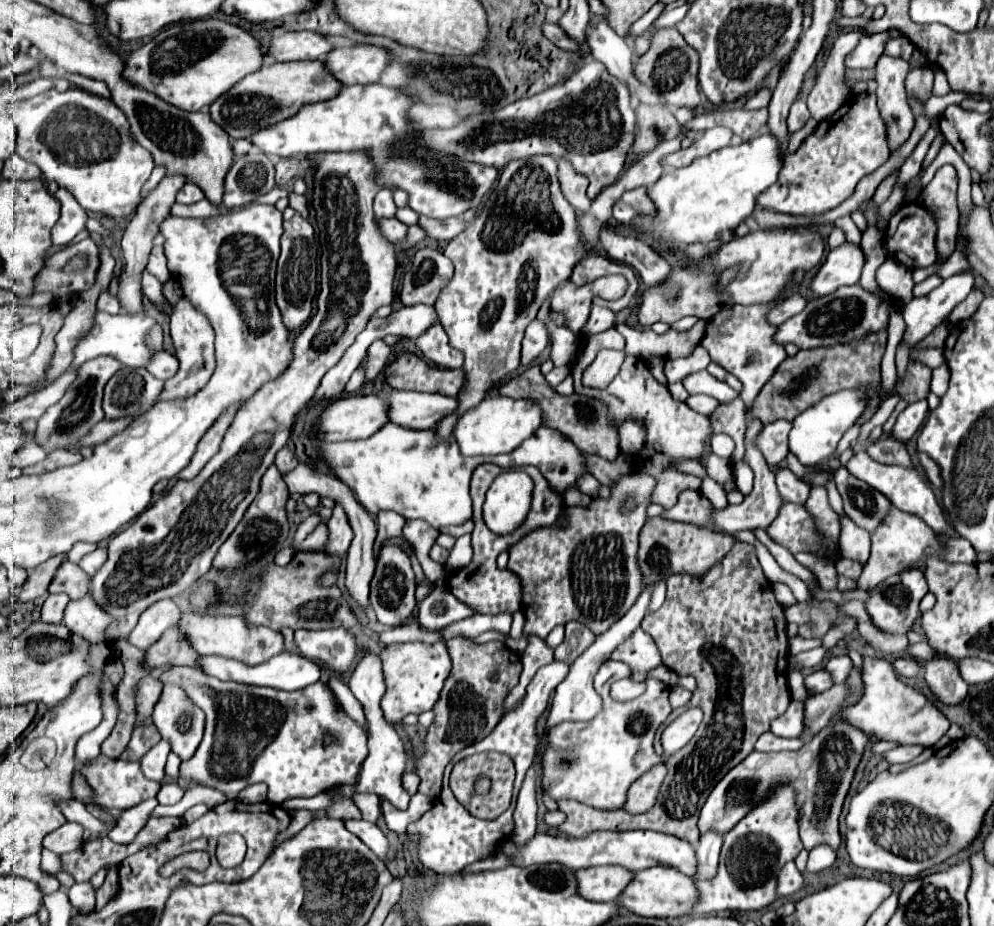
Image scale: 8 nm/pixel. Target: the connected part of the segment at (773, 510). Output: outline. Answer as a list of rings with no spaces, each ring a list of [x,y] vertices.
[[[751,420],[749,428],[747,428],[747,434],[745,434],[745,460],[749,462],[751,470],[755,472],[755,486],[753,486],[753,492],[749,496],[745,496],[745,500],[737,506],[727,506],[725,510],[715,510],[715,524],[727,532],[737,532],[737,530],[753,530],[753,528],[763,528],[767,530],[771,526],[771,522],[777,518],[781,506],[785,504],[779,490],[777,490],[777,484],[775,484],[775,474],[773,470],[769,470],[763,454],[759,454],[757,448],[753,448],[753,438],[757,436],[757,430],[761,430],[761,422],[755,422]]]

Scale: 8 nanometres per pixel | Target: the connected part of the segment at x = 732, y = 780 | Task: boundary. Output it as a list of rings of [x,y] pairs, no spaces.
[[[843,722],[829,724],[825,730],[813,736],[801,750],[797,752],[779,752],[779,754],[765,754],[753,750],[743,762],[739,762],[733,770],[729,770],[723,780],[715,786],[715,790],[709,794],[705,806],[699,814],[699,830],[717,830],[721,834],[729,832],[745,814],[751,810],[753,802],[759,802],[769,792],[769,786],[773,782],[779,782],[785,778],[795,790],[797,790],[797,804],[801,810],[801,822],[799,822],[799,834],[803,840],[803,846],[807,850],[815,848],[821,842],[831,844],[833,848],[839,846],[841,834],[839,834],[839,812],[849,788],[851,774],[861,760],[863,748],[869,742],[867,734],[861,734],[861,730],[847,726]]]

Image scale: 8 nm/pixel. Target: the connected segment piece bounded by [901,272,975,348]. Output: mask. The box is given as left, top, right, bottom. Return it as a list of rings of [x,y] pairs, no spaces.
[[[971,272],[955,274],[955,276],[947,278],[947,280],[943,280],[943,284],[941,284],[939,288],[935,288],[933,292],[929,292],[927,296],[913,298],[909,304],[905,304],[905,306],[901,308],[901,314],[903,314],[903,318],[905,318],[907,328],[905,328],[905,334],[903,334],[903,338],[901,338],[901,344],[907,346],[907,348],[915,348],[915,346],[917,346],[921,340],[925,340],[935,328],[939,328],[941,324],[949,322],[949,316],[951,316],[953,308],[955,308],[959,302],[963,302],[963,300],[969,296],[969,292],[973,290],[973,280],[975,280],[975,276],[973,276]]]

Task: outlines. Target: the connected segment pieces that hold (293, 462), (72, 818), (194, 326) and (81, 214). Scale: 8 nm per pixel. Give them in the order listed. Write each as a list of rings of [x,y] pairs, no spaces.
[[[285,446],[285,448],[281,448],[281,450],[277,452],[277,456],[275,456],[275,466],[279,468],[279,472],[289,472],[289,470],[293,470],[293,468],[297,466],[297,458],[295,458],[295,454]]]
[[[79,800],[65,802],[65,806],[61,806],[61,810],[63,810],[63,814],[65,814],[65,818],[67,818],[69,822],[77,822],[77,824],[81,824],[85,830],[89,830],[89,832],[99,832],[99,830],[105,828],[95,816],[89,814],[87,806],[85,806],[83,802],[79,802]]]
[[[181,298],[171,314],[171,338],[173,338],[173,346],[175,346],[175,354],[177,360],[181,362],[179,372],[165,382],[165,398],[183,398],[183,396],[191,396],[197,390],[201,390],[201,386],[205,386],[209,382],[209,378],[215,372],[215,334],[213,328],[209,326],[209,320],[199,312],[193,310],[193,304],[187,298]]]
[[[59,188],[55,192],[55,198],[61,202],[61,218],[55,224],[51,242],[53,246],[67,246],[79,232],[85,230],[87,212],[77,204],[77,200],[65,188]]]

